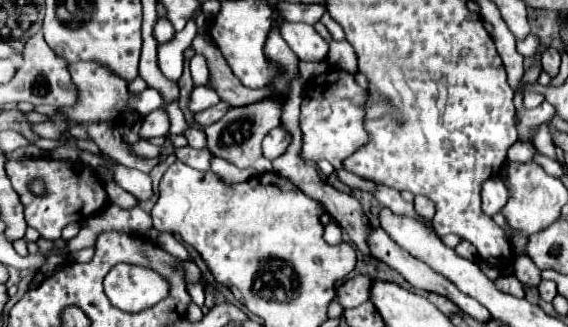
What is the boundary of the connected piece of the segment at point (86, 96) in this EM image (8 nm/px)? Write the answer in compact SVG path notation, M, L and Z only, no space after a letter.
M78 61L70 65L70 75L72 75L72 83L78 89L78 99L72 107L60 107L60 111L56 115L52 115L48 121L44 123L34 123L32 131L38 137L46 137L46 139L58 139L64 133L70 131L72 125L90 125L90 123L102 123L102 121L120 121L128 111L136 111L138 115L146 117L148 113L156 111L156 109L164 109L168 119L170 119L170 133L182 133L188 123L184 119L184 113L178 105L178 99L168 101L158 89L154 87L146 87L142 93L130 93L128 91L128 81L114 75L106 65L98 63L98 61Z

